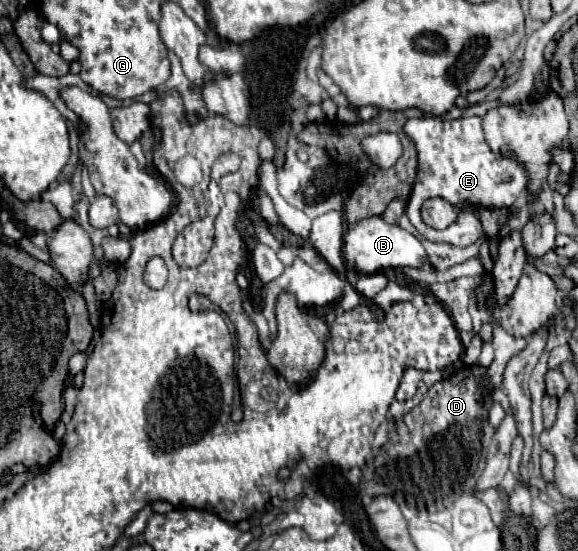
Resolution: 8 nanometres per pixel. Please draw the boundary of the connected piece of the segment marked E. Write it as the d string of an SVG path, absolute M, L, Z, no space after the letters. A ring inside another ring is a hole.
M421 117L409 119L403 127L403 133L413 139L417 149L417 177L413 183L411 197L407 201L407 217L413 227L433 243L451 243L465 247L483 237L483 227L471 205L489 205L489 209L511 207L517 195L523 191L529 171L521 161L509 155L497 155L489 149L489 143L483 137L481 117L463 117L463 119L441 119L441 117ZM443 197L451 205L467 205L459 211L453 225L443 231L427 227L421 219L421 205L425 199Z

